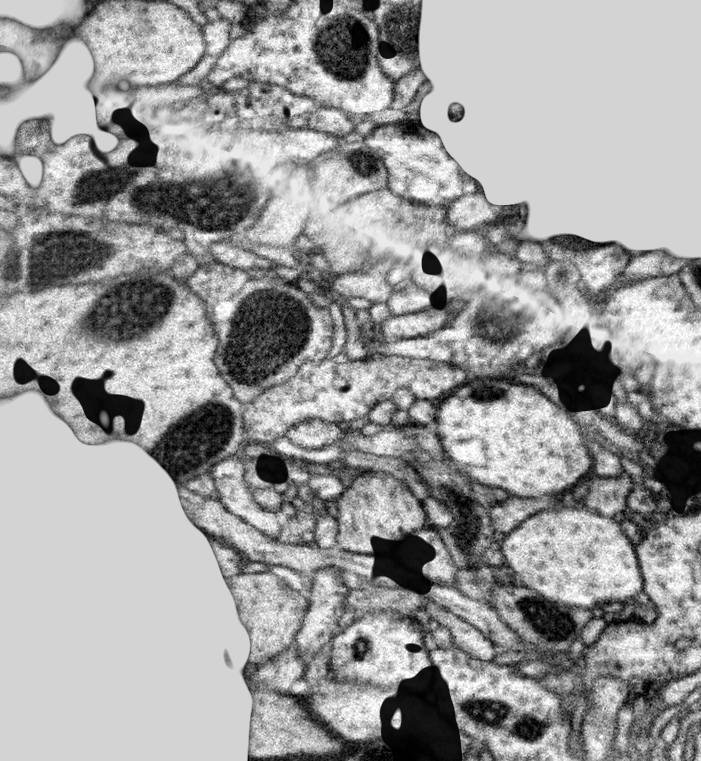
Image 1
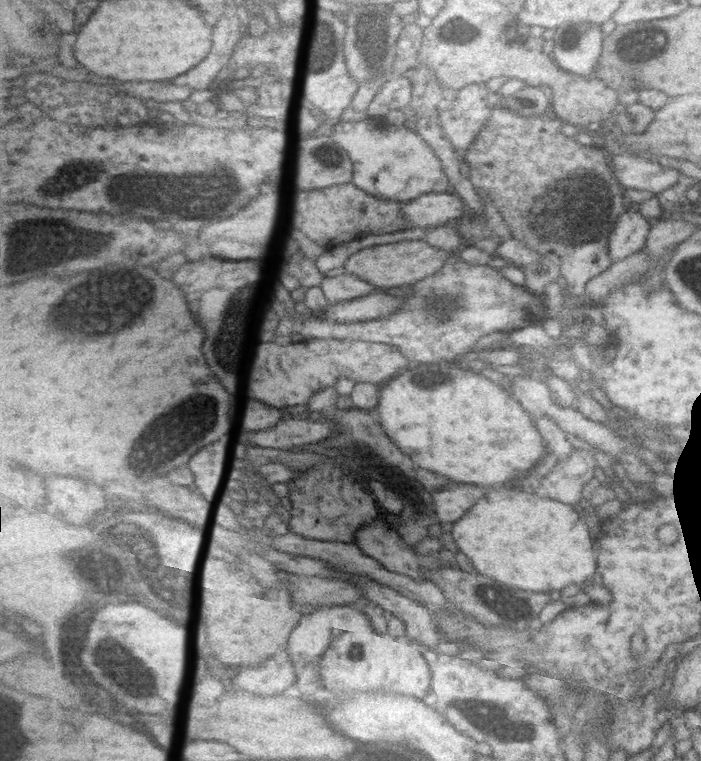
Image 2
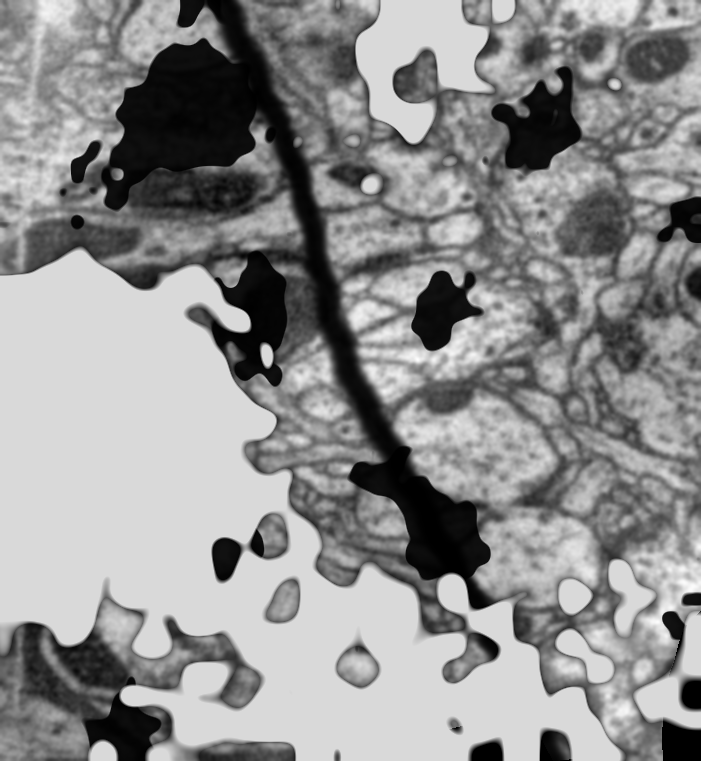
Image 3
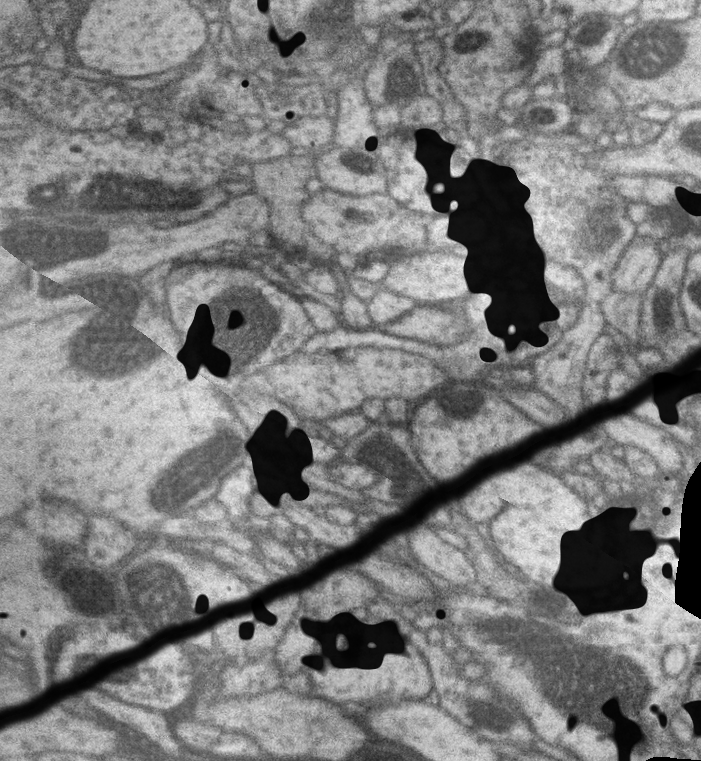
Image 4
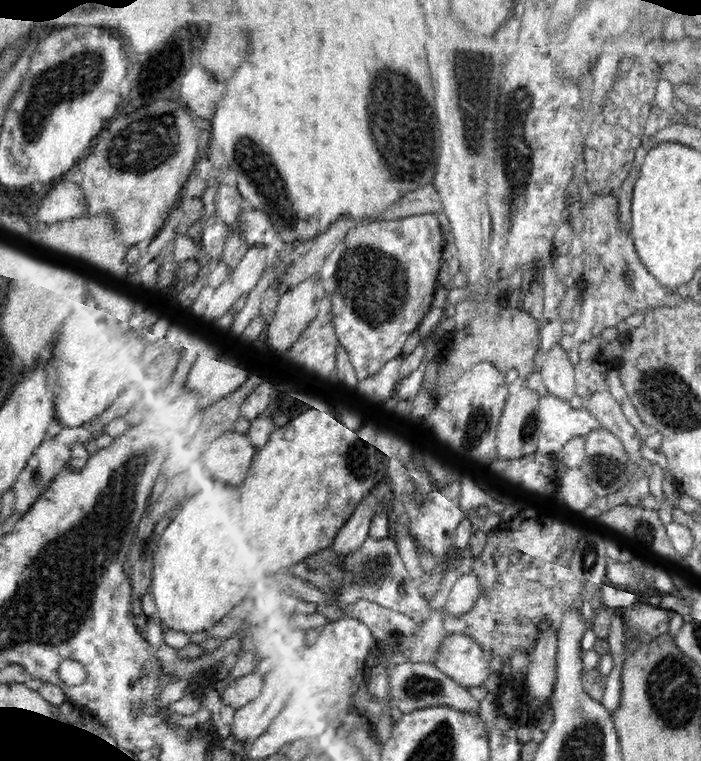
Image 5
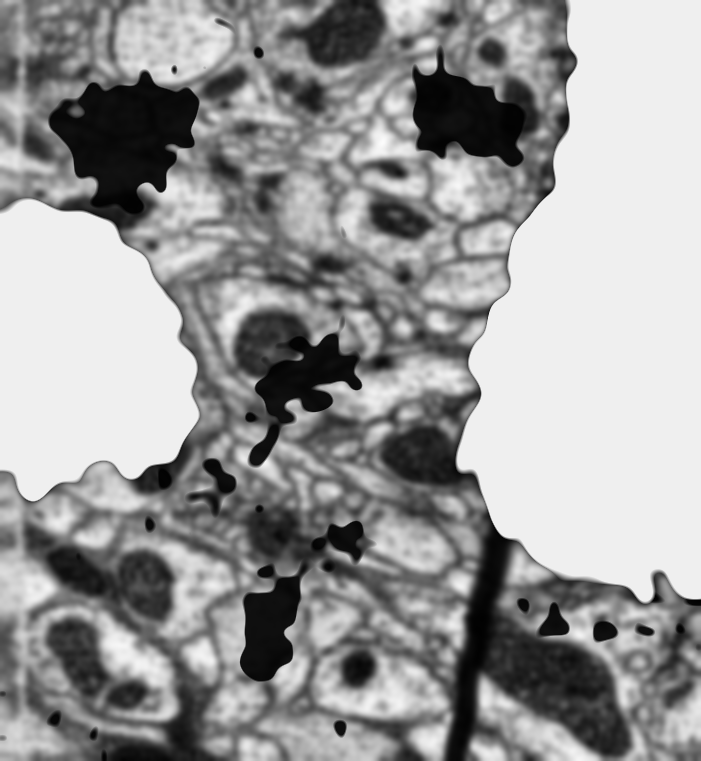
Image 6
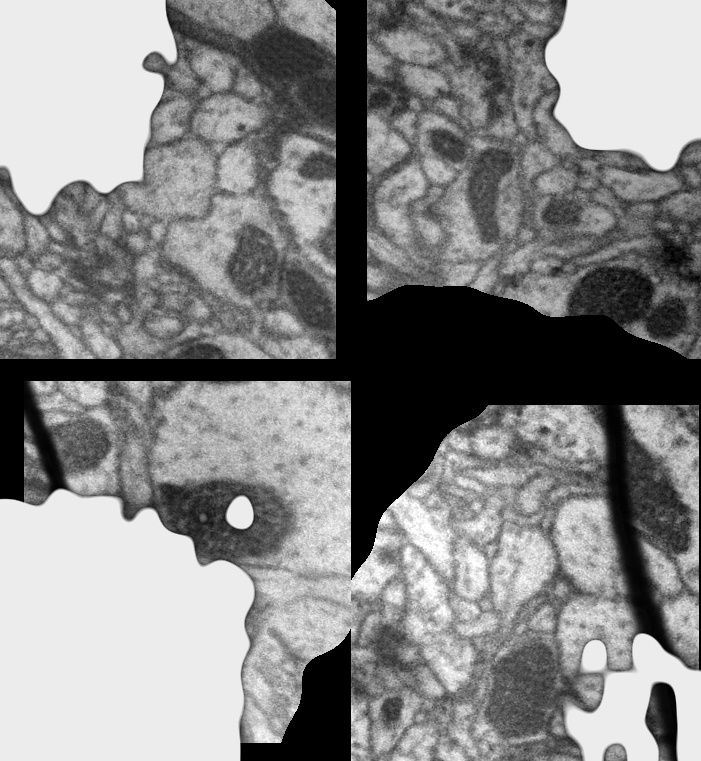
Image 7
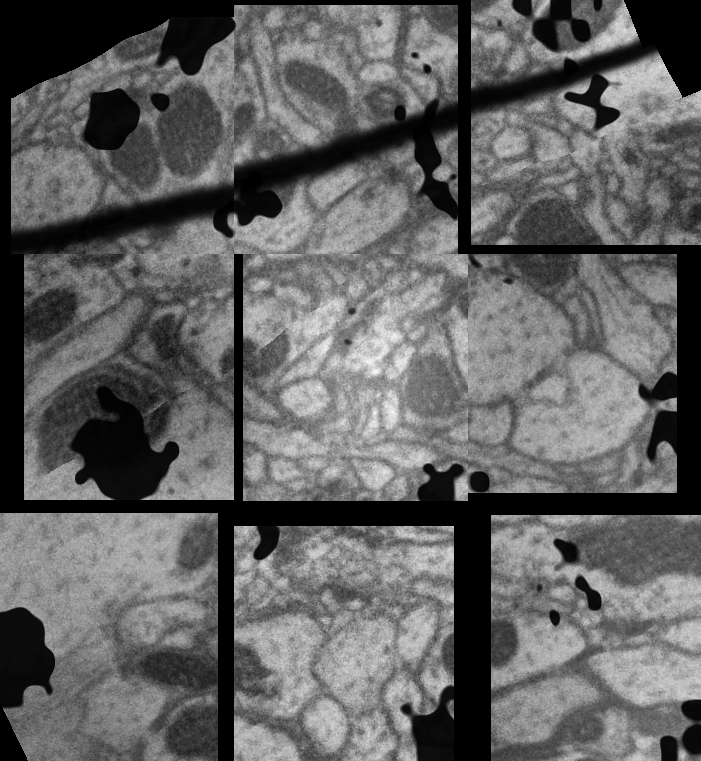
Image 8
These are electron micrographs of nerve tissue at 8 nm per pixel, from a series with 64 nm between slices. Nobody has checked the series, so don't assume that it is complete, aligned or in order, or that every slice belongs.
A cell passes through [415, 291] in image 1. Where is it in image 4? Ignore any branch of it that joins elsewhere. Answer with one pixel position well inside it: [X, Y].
[387, 306]

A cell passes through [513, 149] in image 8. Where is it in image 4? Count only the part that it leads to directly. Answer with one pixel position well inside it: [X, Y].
[565, 278]

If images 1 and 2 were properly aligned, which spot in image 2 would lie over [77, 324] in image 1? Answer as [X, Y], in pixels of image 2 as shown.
[56, 313]

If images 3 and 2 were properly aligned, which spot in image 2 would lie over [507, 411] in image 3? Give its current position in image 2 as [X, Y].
[487, 394]

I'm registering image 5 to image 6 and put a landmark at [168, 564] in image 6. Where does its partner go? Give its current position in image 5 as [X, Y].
[156, 168]

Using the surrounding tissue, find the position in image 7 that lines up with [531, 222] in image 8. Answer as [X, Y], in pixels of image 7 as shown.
[525, 725]

